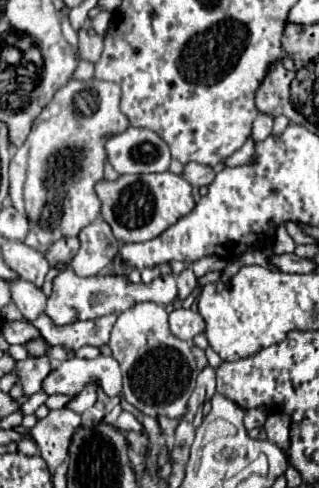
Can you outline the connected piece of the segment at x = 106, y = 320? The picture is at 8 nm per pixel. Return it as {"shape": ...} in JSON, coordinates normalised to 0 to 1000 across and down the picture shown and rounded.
{"shape":[[[144,643],[119,648],[100,664],[125,676],[132,693],[176,709],[207,709],[207,713],[226,713],[226,717],[245,717],[251,709],[320,709],[339,701],[345,693],[345,676],[364,660],[370,643],[339,643],[339,648],[320,648],[320,652],[301,652],[301,656],[263,656],[263,660],[232,660],[219,668],[169,668],[157,660],[157,652]]]}

